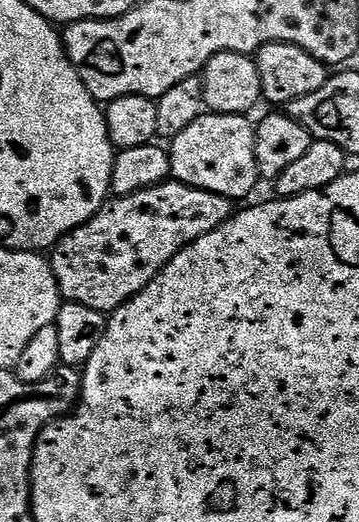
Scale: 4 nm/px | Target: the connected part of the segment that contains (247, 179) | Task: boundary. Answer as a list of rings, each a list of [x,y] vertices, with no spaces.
[[[205,113],[189,129],[181,129],[169,143],[171,179],[209,193],[223,195],[232,201],[243,199],[258,183],[261,183],[257,153],[255,152],[255,128],[247,115],[216,115]]]

